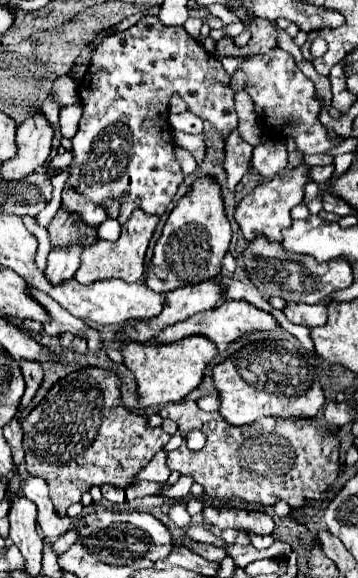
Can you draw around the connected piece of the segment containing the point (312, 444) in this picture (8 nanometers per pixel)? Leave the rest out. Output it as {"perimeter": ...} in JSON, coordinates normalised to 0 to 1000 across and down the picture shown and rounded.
{"perimeter":[[[534,692],[466,699],[444,716],[489,727],[511,751],[561,744],[578,754],[578,768],[556,782],[528,779],[517,768],[472,782],[466,806],[534,824],[573,844],[584,862],[668,862],[735,875],[791,865],[830,882],[897,869],[913,844],[941,830],[947,761],[913,751],[885,727],[729,723],[690,737],[645,737],[617,727],[612,713],[561,713],[550,696]]]}

